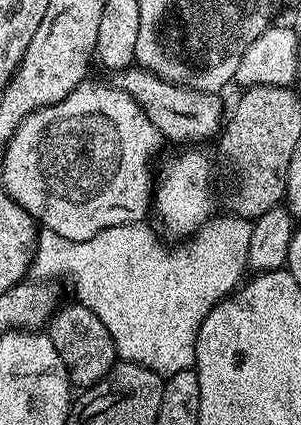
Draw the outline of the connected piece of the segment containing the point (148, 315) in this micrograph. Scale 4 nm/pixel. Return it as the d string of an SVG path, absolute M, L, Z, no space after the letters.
M239 216L231 217L213 217L187 240L176 244L180 246L173 250L167 250L156 239L147 221L99 230L90 236L90 240L81 242L66 240L53 230L41 229L30 274L36 280L69 278L80 297L77 298L79 305L90 308L90 312L94 312L94 316L106 324L106 332L110 332L116 353L123 361L142 364L161 376L177 374L195 367L196 337L198 328L202 328L202 320L206 320L210 311L241 285L244 270L249 269L252 222Z

